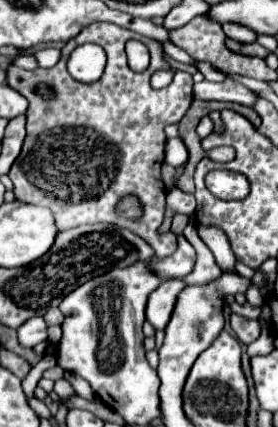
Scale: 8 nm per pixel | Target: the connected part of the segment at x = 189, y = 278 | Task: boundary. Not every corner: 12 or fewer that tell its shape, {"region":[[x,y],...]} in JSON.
{"region":[[189,224],[183,231],[197,259],[183,278],[187,285],[206,284],[222,271],[213,254]]}

